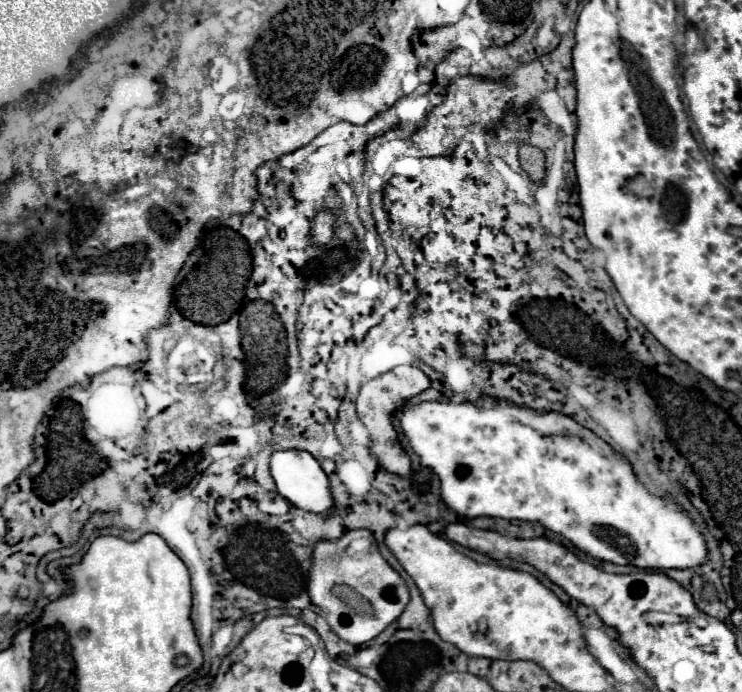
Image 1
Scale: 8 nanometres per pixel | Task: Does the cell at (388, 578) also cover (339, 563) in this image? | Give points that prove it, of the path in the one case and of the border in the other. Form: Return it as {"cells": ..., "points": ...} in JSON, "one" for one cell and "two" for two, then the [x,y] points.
{"cells":"one","points":[[383,574]]}

